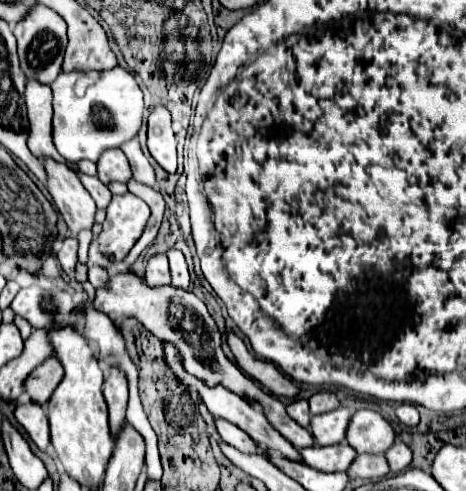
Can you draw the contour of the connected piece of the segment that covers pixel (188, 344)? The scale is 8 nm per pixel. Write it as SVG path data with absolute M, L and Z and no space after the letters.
M126 273L126 275L110 277L108 289L98 289L96 301L90 301L90 303L98 311L104 311L114 321L122 321L126 317L136 317L158 339L174 343L180 349L186 371L190 375L206 381L208 385L222 383L226 389L230 389L232 393L238 393L240 397L260 401L262 407L264 407L264 415L270 421L270 425L274 425L298 451L316 445L314 435L308 429L290 421L290 417L288 417L284 405L278 401L278 397L266 393L256 381L246 377L232 361L228 361L228 357L224 355L224 351L220 347L220 333L218 333L214 319L210 317L206 305L192 291L172 289L172 285L152 289L142 279L138 279L134 273Z

